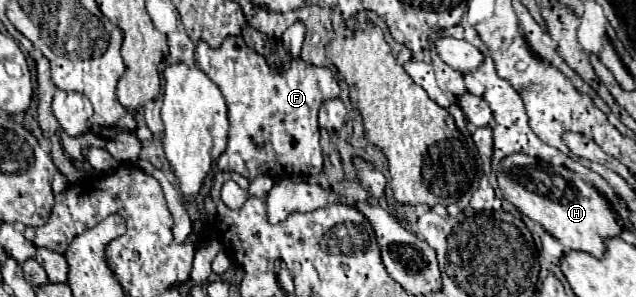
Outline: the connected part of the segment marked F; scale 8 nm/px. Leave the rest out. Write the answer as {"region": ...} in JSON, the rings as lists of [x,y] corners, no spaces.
{"region":[[[229,36],[219,48],[211,48],[207,42],[199,40],[195,48],[195,62],[201,72],[215,82],[227,102],[229,110],[229,144],[227,150],[217,158],[217,166],[221,170],[231,170],[247,180],[257,176],[275,176],[275,178],[291,178],[291,176],[309,176],[323,170],[323,156],[319,148],[319,124],[317,112],[325,102],[323,92],[329,92],[329,100],[337,98],[341,88],[337,76],[329,68],[319,68],[303,62],[301,58],[291,58],[283,66],[273,66],[265,56],[251,50],[241,36]]]}

